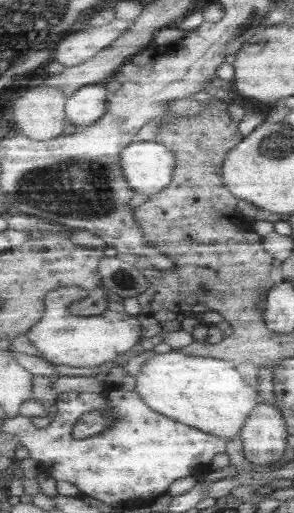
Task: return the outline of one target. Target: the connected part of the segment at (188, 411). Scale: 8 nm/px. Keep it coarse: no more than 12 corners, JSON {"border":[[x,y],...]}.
{"border":[[155,354],[153,410],[229,441],[262,402],[235,361]]}

